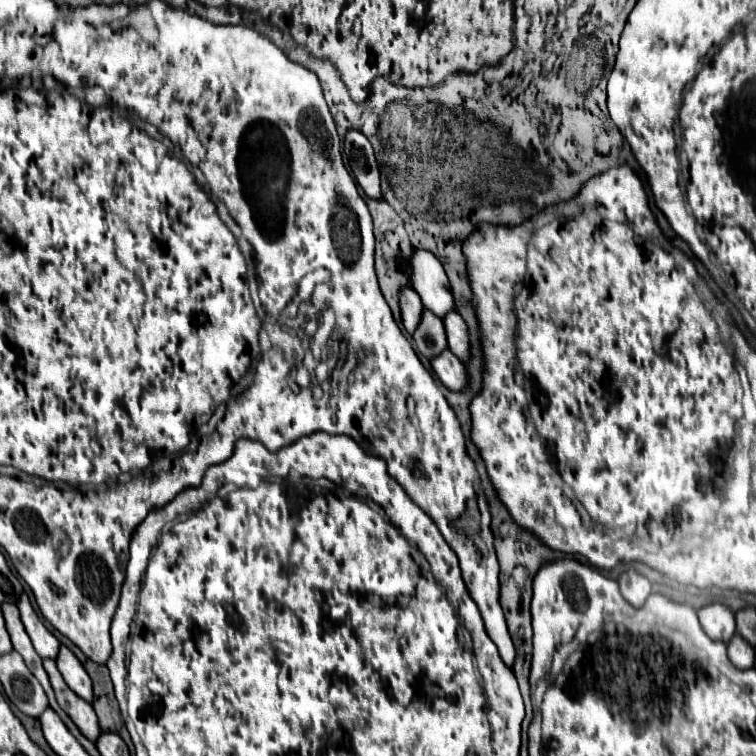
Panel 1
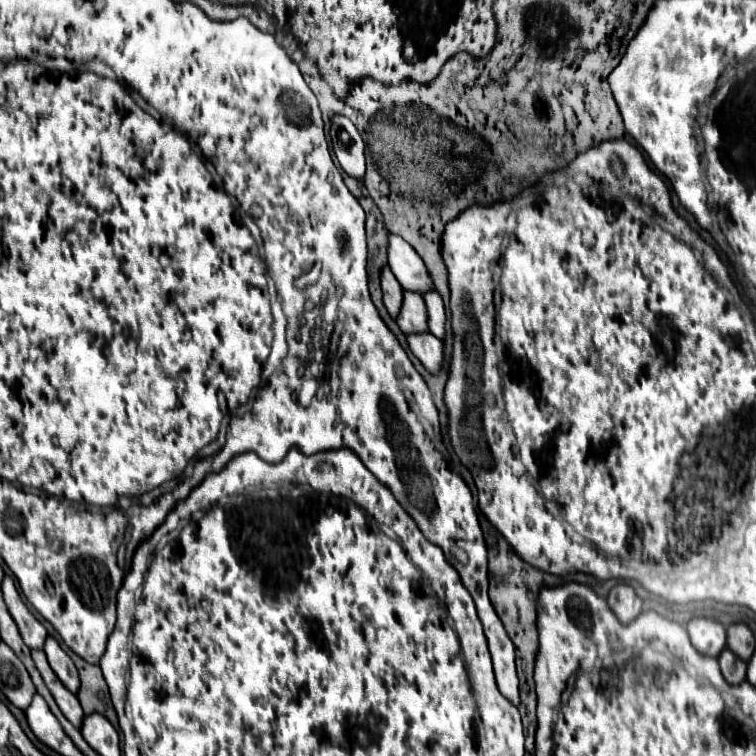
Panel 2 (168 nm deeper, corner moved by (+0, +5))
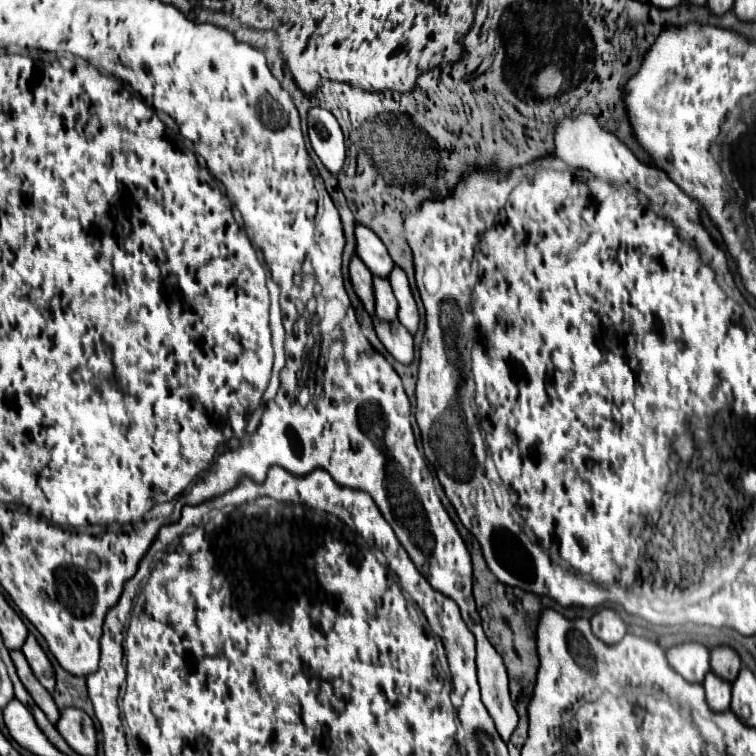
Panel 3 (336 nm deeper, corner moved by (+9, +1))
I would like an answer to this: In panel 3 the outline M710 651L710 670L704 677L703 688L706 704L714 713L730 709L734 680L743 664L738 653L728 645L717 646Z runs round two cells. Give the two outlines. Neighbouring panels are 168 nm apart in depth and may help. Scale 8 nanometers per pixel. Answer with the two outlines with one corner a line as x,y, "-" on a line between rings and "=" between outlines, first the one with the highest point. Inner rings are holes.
728,645
717,646
709,651
709,672
713,672
718,678
726,680
726,683
733,684
743,666
738,653
=
707,672
703,688
706,704
712,712
722,713
730,709
732,687
731,684
726,683
726,680
718,678
713,672

